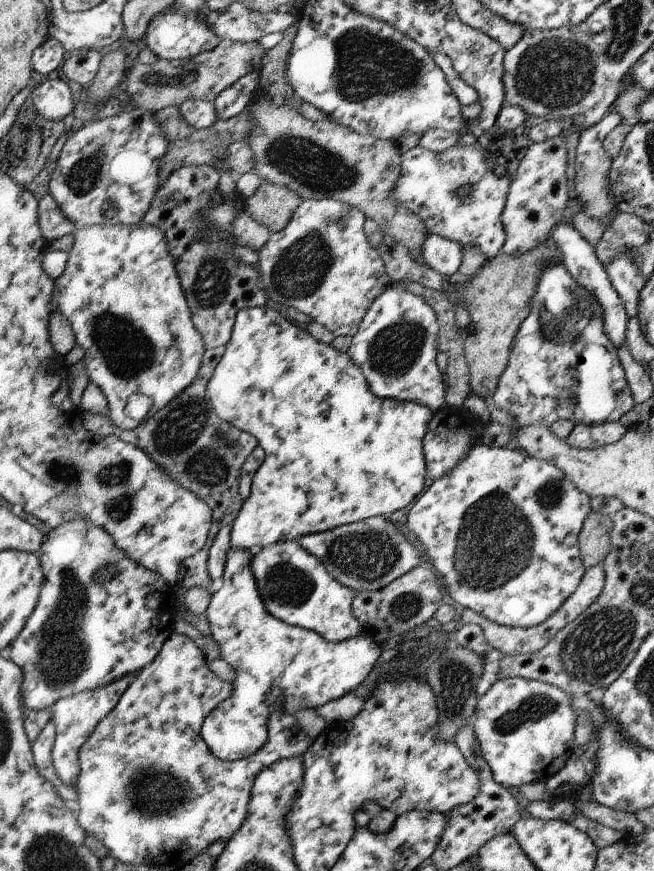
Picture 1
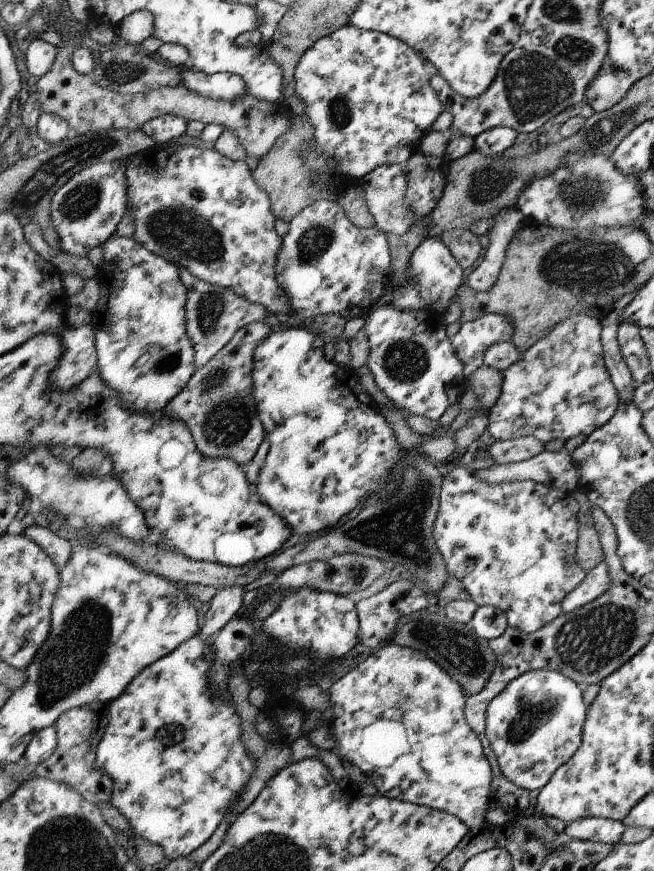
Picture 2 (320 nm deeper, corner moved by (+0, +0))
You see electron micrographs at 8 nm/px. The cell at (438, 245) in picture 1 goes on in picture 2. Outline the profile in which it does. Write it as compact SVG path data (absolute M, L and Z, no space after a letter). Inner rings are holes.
M425 237L422 243L414 250L410 260L410 282L393 292L392 306L403 310L430 310L443 314L452 303L458 288L464 283L464 269L454 260L450 250L441 240L434 237Z

